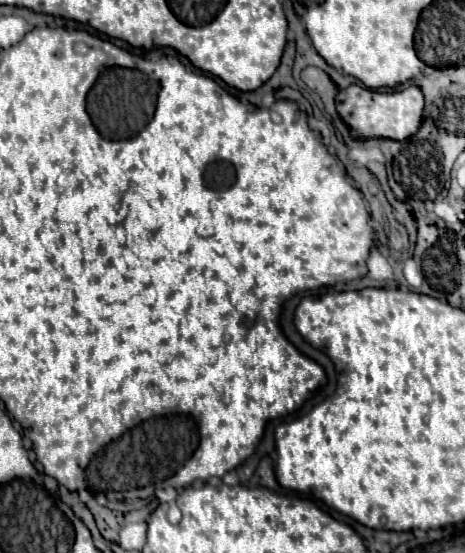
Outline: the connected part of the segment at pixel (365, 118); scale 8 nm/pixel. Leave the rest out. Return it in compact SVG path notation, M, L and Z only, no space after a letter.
M350 85L348 89L338 91L336 109L344 119L344 123L350 127L354 137L362 137L362 139L386 137L394 141L404 141L412 137L422 125L424 95L422 95L422 89L416 85L410 85L402 91L392 91L392 93L380 93L368 87Z

